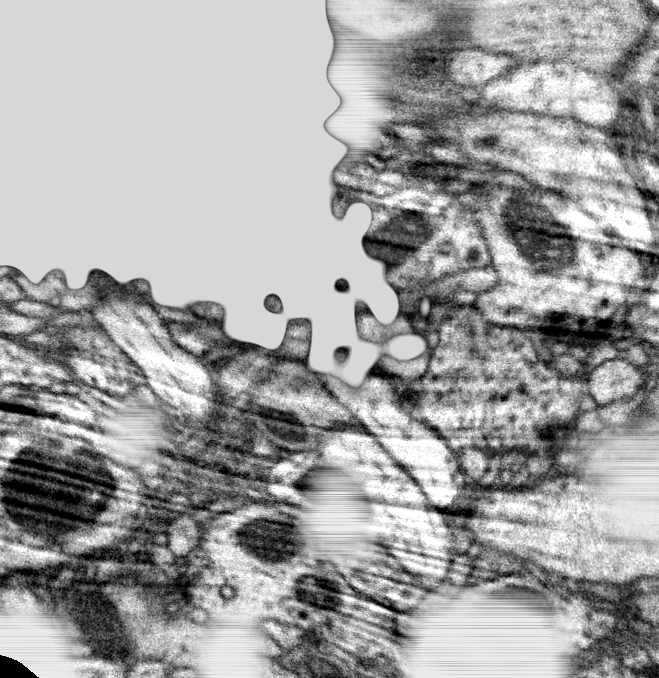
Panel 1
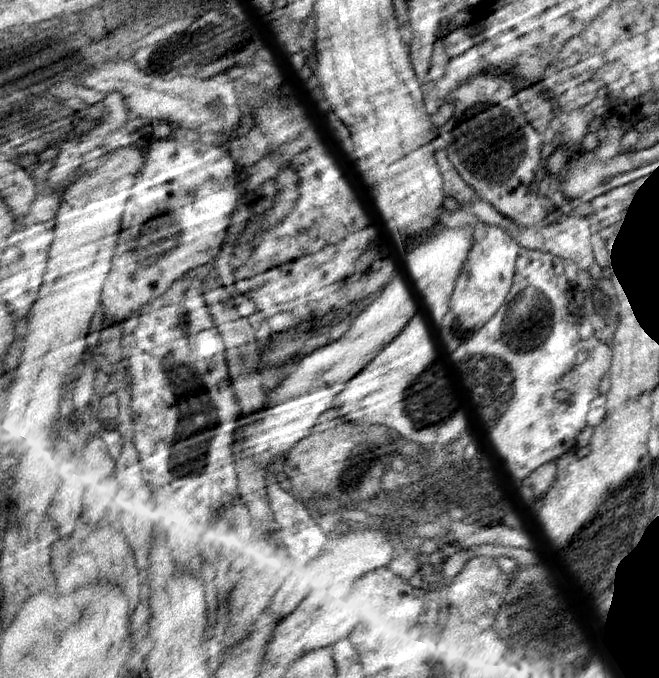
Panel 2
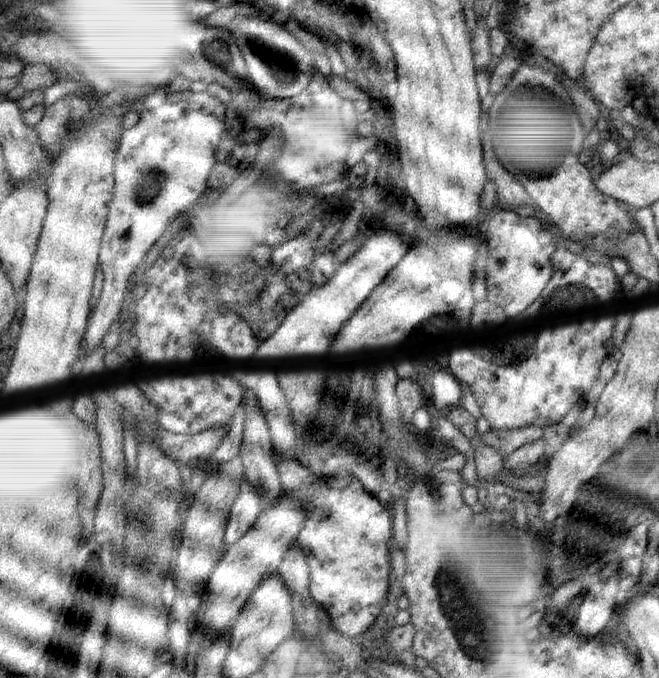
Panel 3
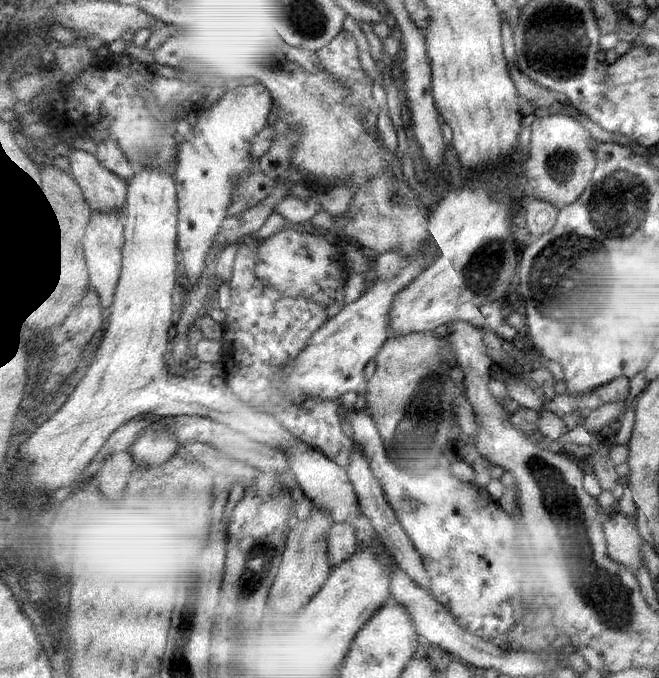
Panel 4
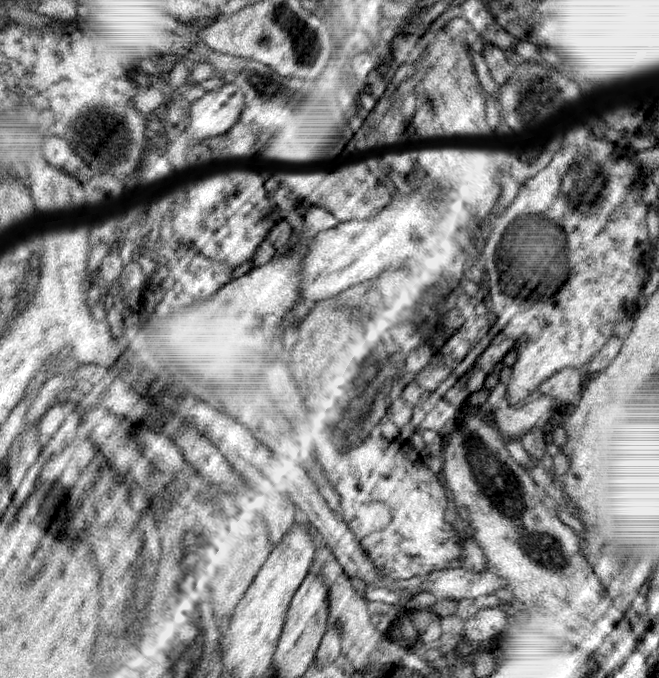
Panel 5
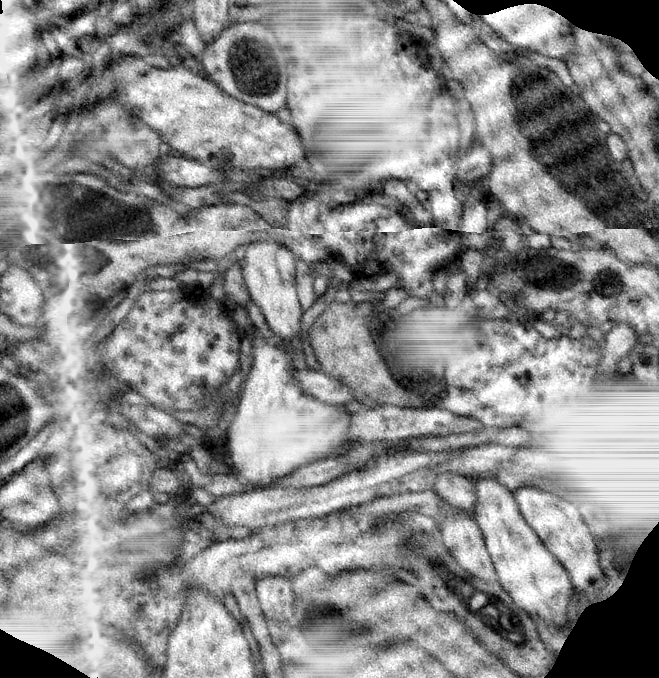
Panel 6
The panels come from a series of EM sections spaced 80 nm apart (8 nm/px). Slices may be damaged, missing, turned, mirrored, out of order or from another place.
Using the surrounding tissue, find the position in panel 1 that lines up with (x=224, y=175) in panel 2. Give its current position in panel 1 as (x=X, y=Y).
(x=580, y=309)

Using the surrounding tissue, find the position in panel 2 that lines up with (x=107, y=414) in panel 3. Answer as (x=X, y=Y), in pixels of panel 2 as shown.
(x=140, y=536)

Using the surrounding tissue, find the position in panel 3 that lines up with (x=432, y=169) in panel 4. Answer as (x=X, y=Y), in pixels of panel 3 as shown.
(x=386, y=238)

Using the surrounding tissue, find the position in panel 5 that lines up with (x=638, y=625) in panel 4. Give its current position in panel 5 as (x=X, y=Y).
(x=586, y=593)

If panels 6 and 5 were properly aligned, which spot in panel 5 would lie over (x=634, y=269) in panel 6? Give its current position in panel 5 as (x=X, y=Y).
(x=575, y=564)

